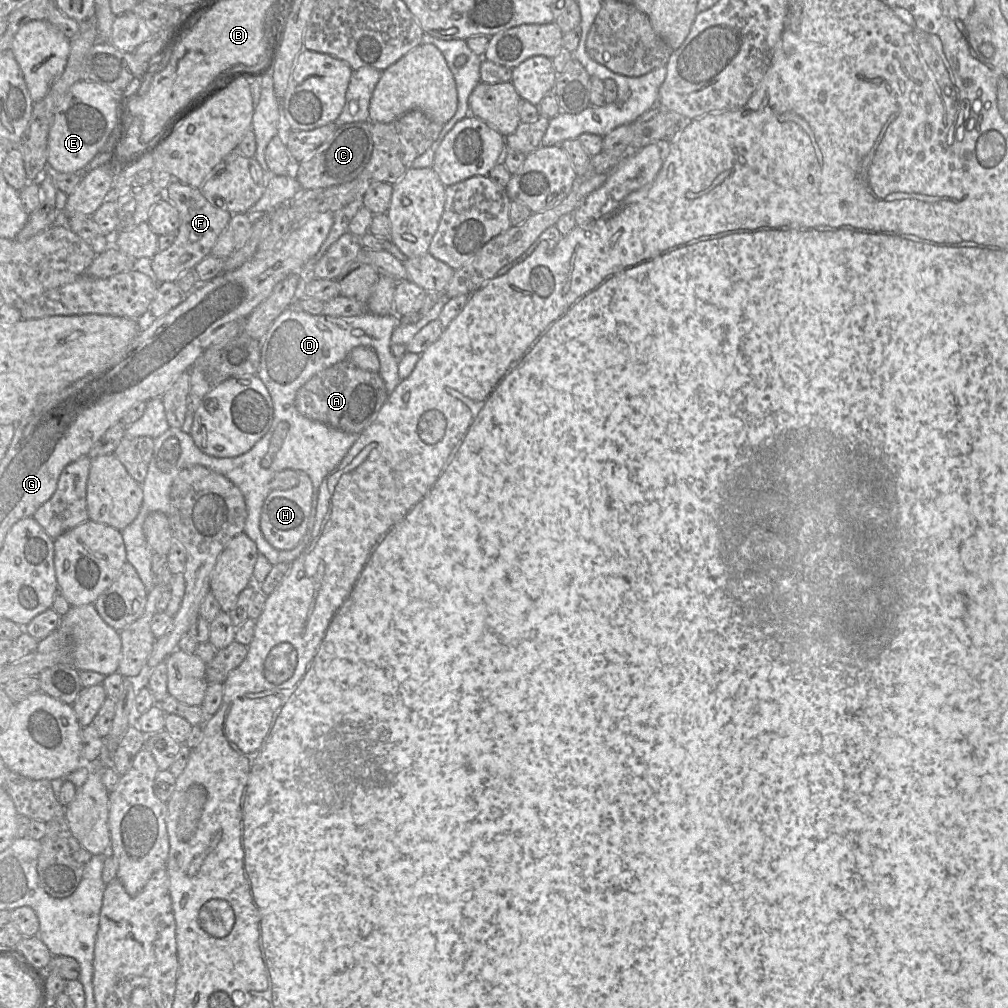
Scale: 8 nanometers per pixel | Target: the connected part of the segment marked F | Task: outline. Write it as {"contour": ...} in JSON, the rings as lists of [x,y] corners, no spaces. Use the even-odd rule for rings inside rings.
{"contour":[[[178,180],[169,183],[164,195],[178,210],[180,227],[172,245],[163,251],[158,251],[151,258],[150,274],[158,283],[175,282],[180,275],[193,269],[201,260],[209,256],[232,216],[228,210],[222,210],[210,203],[201,188],[183,184]]]}

